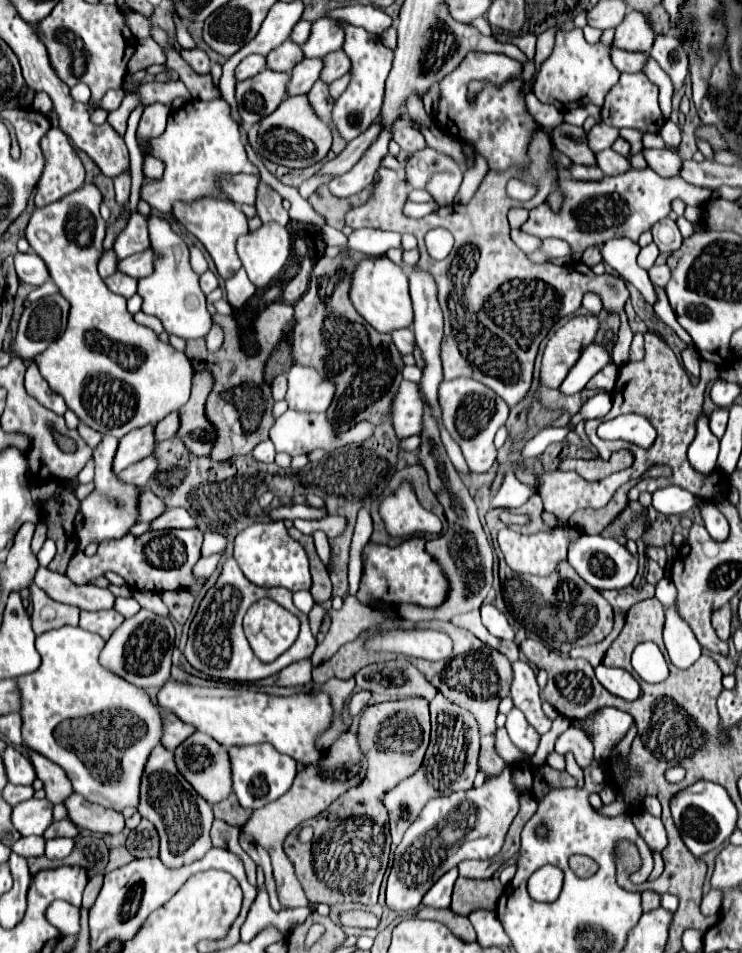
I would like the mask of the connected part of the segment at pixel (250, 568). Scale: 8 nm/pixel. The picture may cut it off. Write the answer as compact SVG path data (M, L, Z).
M282 520L256 522L256 524L244 528L234 538L234 560L238 562L244 576L256 586L266 586L266 588L284 586L290 592L310 590L310 586L312 586L312 578L310 578L310 570L308 570L308 556L306 556L304 548L288 536Z

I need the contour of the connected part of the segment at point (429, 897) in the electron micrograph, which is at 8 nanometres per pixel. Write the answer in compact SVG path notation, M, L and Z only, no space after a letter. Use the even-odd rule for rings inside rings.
M458 868L448 870L424 896L422 904L424 906L432 906L432 908L448 908L450 904L450 896L452 896L452 886L458 878Z

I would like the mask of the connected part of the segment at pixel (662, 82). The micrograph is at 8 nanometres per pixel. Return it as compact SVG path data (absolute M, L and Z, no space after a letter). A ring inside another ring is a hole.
M648 58L648 68L644 68L644 74L660 88L660 106L662 106L664 116L668 118L672 112L672 104L670 104L672 102L672 82L670 82L668 74L652 58Z

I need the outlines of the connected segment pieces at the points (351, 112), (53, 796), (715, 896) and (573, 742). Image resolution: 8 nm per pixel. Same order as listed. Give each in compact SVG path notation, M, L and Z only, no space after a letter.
M340 20L340 26L344 30L344 44L342 50L350 58L350 84L348 88L332 102L332 124L336 132L350 142L352 138L360 136L380 114L382 102L384 102L384 82L388 78L388 72L392 68L392 56L394 52L388 50L380 40L372 40L370 34L364 28L352 26L344 20Z
M28 750L28 758L36 770L36 776L44 782L46 798L52 804L62 804L72 794L72 784L64 774L64 770L60 766L56 768L56 764L46 760L46 756L40 756L38 752L32 750Z
M710 890L704 896L704 902L702 902L702 914L704 916L716 916L718 910L720 910L720 902L722 902L720 892L718 890Z
M568 728L558 738L558 752L560 754L572 752L582 770L588 768L588 764L592 762L592 746L588 746L588 738L578 728Z

